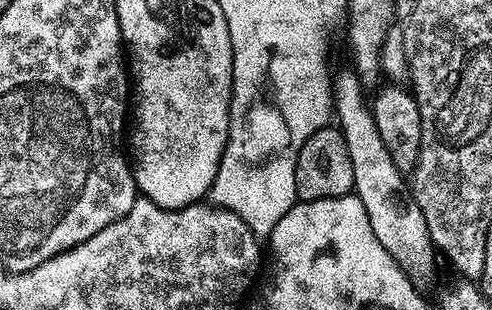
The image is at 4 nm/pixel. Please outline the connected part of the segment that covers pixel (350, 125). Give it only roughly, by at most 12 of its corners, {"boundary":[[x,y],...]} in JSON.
{"boundary":[[333,78],[353,192],[376,239],[425,287],[436,248],[362,80]]}

